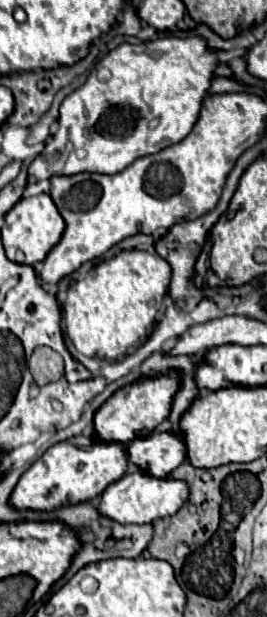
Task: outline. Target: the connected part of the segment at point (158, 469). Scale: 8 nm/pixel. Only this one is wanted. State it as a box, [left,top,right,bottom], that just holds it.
[126,432,186,478]

